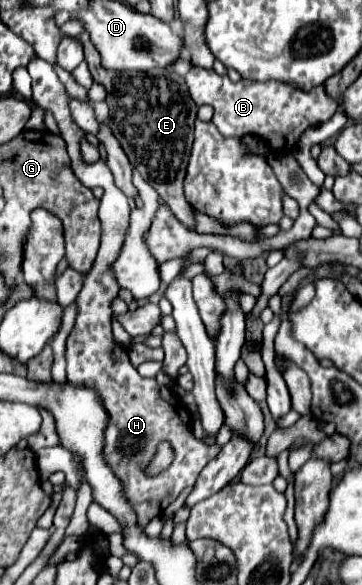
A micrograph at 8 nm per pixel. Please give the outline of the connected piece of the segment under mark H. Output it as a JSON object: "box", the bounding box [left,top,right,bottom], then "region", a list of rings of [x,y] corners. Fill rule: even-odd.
{"box":[27,58,221,528],"region":[[[33,58],[27,66],[31,78],[33,78],[33,102],[39,108],[51,110],[53,118],[57,120],[57,126],[61,130],[61,138],[67,144],[67,152],[71,158],[73,174],[87,186],[105,188],[105,194],[101,198],[99,218],[105,226],[105,234],[101,238],[101,250],[95,260],[95,268],[87,274],[85,284],[75,300],[77,304],[77,318],[75,326],[67,338],[67,380],[73,386],[89,386],[97,392],[105,412],[109,414],[109,426],[105,428],[105,448],[103,456],[109,468],[115,472],[115,476],[125,486],[125,498],[133,506],[137,524],[145,528],[153,518],[161,516],[163,508],[169,506],[169,502],[177,500],[177,496],[187,488],[193,486],[197,480],[197,474],[205,468],[209,458],[215,458],[221,452],[219,444],[205,444],[203,440],[195,438],[193,426],[191,426],[191,414],[177,392],[173,392],[167,386],[161,386],[155,378],[143,378],[129,362],[127,350],[115,342],[111,334],[111,302],[119,294],[117,282],[113,282],[113,274],[109,274],[109,262],[117,258],[117,250],[121,250],[121,242],[127,232],[129,222],[129,200],[127,196],[117,190],[113,182],[113,174],[107,168],[103,160],[97,162],[85,162],[79,150],[79,142],[83,138],[83,130],[73,122],[69,112],[69,92],[61,84],[59,76],[55,74],[53,66],[45,62],[43,58]],[[161,442],[169,442],[175,458],[167,470],[163,470],[157,476],[149,476],[145,468],[157,454],[157,446]]]}

